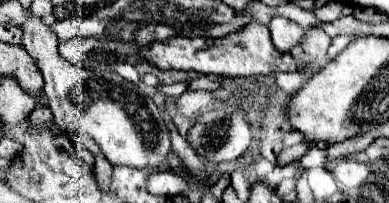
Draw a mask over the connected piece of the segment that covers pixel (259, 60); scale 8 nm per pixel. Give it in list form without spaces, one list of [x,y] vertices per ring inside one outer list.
[[[251,21],[243,29],[229,33],[225,37],[219,37],[219,39],[175,37],[175,41],[151,45],[151,49],[143,51],[139,57],[155,63],[161,69],[185,69],[185,71],[205,73],[205,75],[219,75],[219,77],[273,75],[273,73],[281,73],[281,71],[291,73],[291,71],[307,69],[307,64],[303,60],[298,61],[291,54],[279,53],[271,43],[269,27],[259,21]]]

